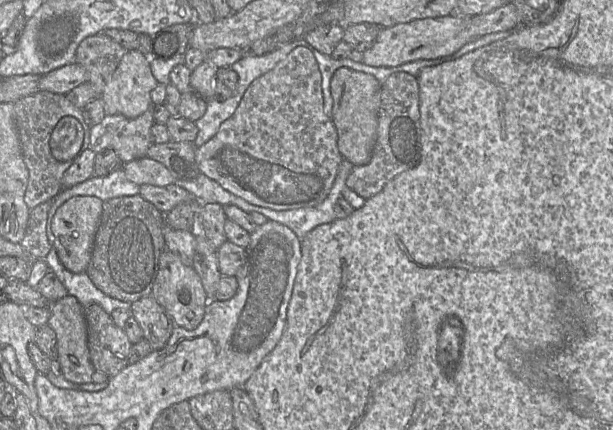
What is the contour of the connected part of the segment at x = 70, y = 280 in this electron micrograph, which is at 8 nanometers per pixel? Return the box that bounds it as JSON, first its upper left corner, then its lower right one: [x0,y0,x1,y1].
[45,247,131,315]

